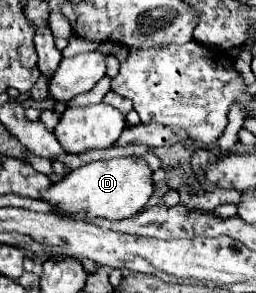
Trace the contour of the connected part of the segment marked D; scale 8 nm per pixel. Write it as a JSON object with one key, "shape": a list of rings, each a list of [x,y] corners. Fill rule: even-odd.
{"shape":[[[122,156],[110,158],[100,162],[84,164],[82,168],[72,170],[60,182],[52,184],[42,198],[56,206],[58,212],[64,214],[78,214],[82,218],[108,218],[108,220],[122,220],[146,206],[150,196],[154,194],[154,178],[148,162],[142,156]]]}

